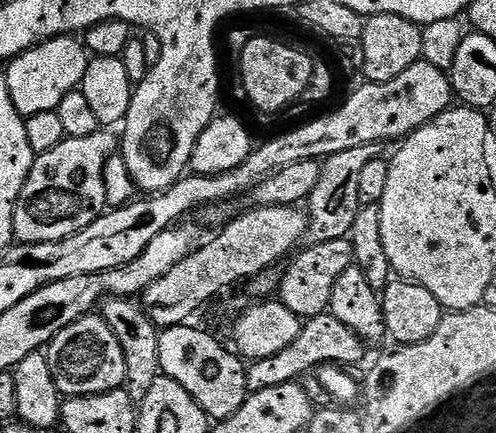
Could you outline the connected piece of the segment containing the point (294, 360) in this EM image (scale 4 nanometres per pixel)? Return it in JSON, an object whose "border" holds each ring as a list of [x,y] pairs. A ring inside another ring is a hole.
{"border":[[[330,314],[315,316],[300,327],[297,338],[290,346],[285,346],[285,350],[273,354],[273,358],[261,358],[247,364],[248,393],[269,390],[269,386],[296,383],[300,378],[314,373],[322,364],[359,364],[363,360],[363,348],[365,341],[353,330],[349,330],[349,326],[345,326],[337,317]]]}

